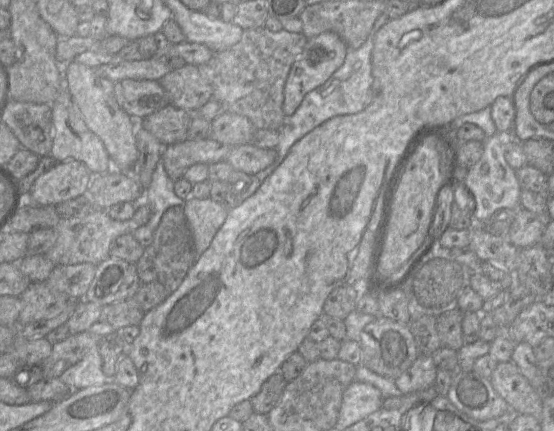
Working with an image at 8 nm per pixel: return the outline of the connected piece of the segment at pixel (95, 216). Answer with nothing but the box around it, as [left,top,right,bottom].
[44,202,151,265]

